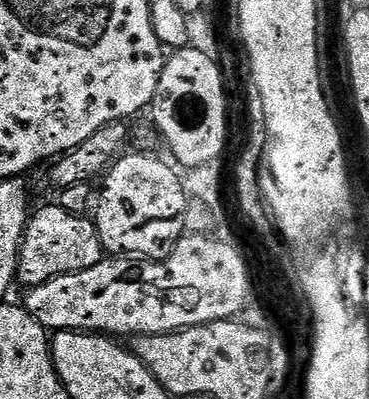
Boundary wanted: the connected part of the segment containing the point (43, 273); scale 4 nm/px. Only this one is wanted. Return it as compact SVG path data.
M51 202L48 208L32 215L23 232L23 241L19 246L18 283L27 288L39 283L49 282L58 275L73 274L97 266L105 259L99 235L95 229L94 219L87 216L69 214L69 210L60 208L58 203Z

